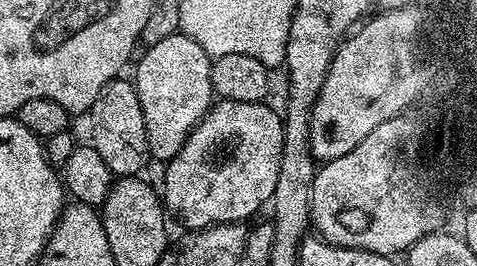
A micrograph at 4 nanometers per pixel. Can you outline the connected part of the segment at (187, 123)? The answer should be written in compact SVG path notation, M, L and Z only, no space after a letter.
M178 33L163 37L163 41L159 41L159 45L146 47L144 57L136 60L135 66L137 66L135 86L145 122L148 154L153 159L154 157L161 159L160 161L171 160L185 144L189 132L208 113L215 102L210 75L211 56L203 49L203 45L199 45L184 33Z

